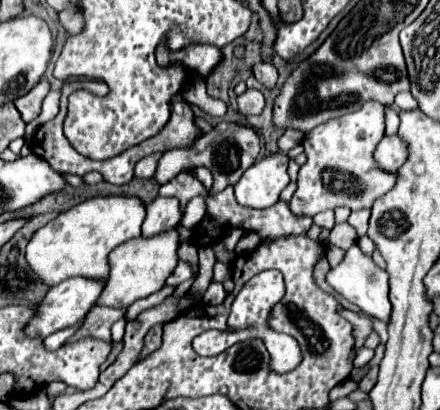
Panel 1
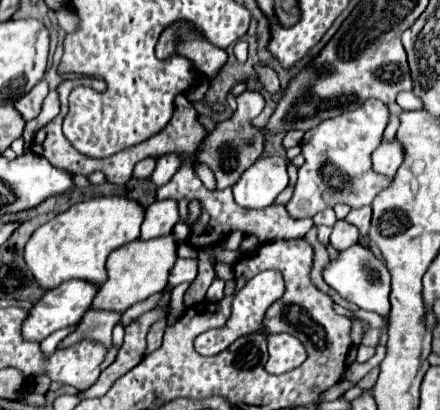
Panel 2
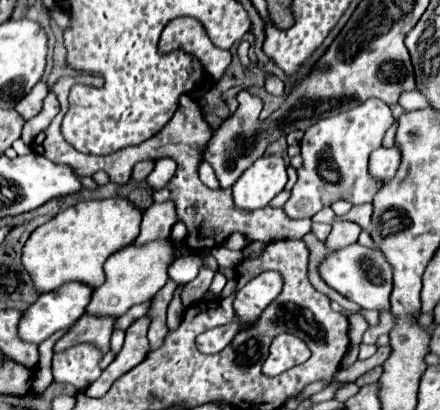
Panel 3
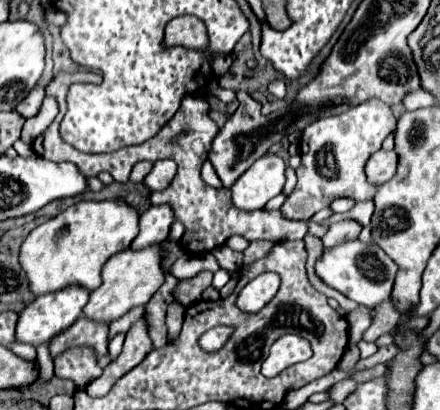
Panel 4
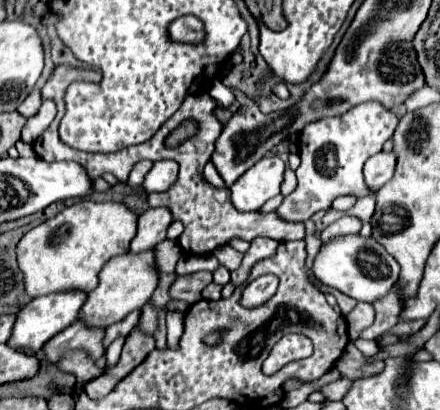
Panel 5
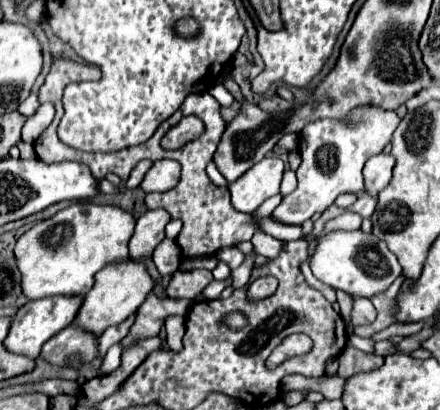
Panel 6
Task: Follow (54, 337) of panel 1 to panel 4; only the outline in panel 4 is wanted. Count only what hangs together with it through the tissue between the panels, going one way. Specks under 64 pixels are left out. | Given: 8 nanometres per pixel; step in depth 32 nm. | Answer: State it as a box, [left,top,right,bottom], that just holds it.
[37,341,54,381]

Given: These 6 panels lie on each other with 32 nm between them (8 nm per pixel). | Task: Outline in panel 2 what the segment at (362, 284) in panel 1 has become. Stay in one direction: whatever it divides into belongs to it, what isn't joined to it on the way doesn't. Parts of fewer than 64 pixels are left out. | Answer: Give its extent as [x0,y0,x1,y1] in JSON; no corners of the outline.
[324,244,390,318]

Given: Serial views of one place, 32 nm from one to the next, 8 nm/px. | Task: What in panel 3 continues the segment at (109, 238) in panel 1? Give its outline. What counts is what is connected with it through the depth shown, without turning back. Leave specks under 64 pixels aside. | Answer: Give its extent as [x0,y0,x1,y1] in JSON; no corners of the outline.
[24,198,142,292]

